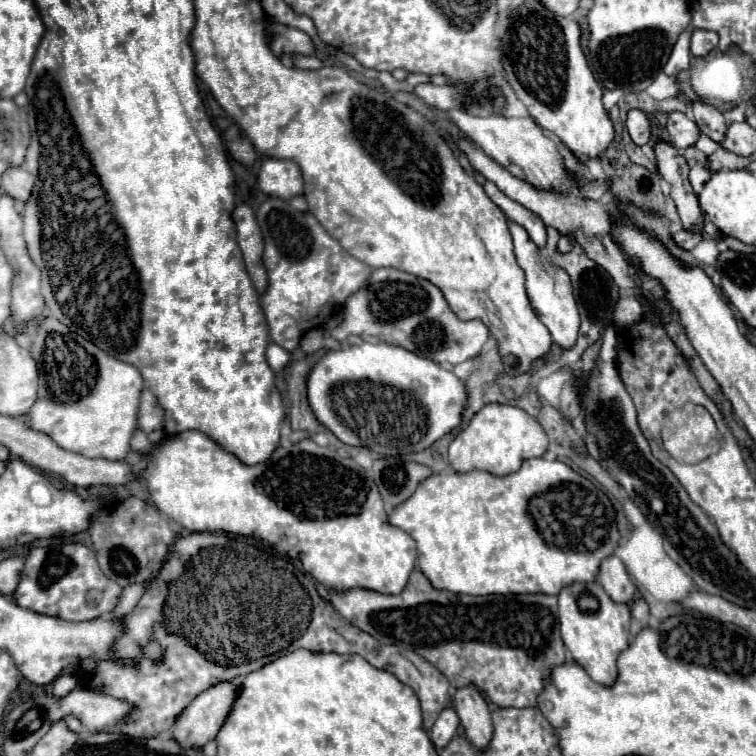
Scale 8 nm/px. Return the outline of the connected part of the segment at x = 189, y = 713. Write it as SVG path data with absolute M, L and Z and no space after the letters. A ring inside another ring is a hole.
M222 682L204 690L176 718L172 738L184 750L198 750L208 744L224 724L232 708L232 698L236 698L236 686L232 682Z

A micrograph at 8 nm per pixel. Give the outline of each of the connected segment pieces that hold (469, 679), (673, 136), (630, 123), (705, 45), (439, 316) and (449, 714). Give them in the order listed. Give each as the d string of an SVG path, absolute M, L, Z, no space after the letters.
M420 570L412 572L404 592L398 596L362 588L348 592L330 590L330 596L332 606L352 622L352 626L364 630L382 644L414 650L432 662L456 688L476 684L496 706L536 706L536 696L544 688L550 668L566 660L556 596L490 596L488 606L488 596L432 590Z
M672 112L672 114L668 114L666 132L668 132L670 142L672 142L678 150L690 148L690 146L696 142L698 134L700 134L696 122L692 122L684 112Z
M630 110L626 128L636 146L644 146L650 140L650 122L642 110Z
M694 30L690 38L692 56L708 56L718 46L718 34L712 30Z
M378 268L370 274L368 284L346 300L344 322L330 330L330 334L340 342L350 334L374 336L442 366L454 366L478 356L488 340L488 328L480 320L460 322L432 282L394 268Z
M448 708L438 716L438 720L434 722L434 726L430 730L430 740L432 740L434 748L436 750L444 748L454 738L456 730L458 730L458 716L452 708Z

